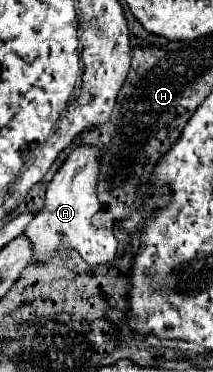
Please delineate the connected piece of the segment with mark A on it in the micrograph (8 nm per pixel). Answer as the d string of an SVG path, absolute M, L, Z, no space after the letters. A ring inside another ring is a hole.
M79 145L75 147L65 163L55 173L53 181L47 187L45 209L37 213L37 217L27 225L25 235L35 245L33 261L49 259L63 247L73 247L91 267L111 265L117 253L117 239L113 233L99 233L91 225L91 217L99 211L97 201L97 183L99 183L99 161L103 161L103 149L95 145Z

